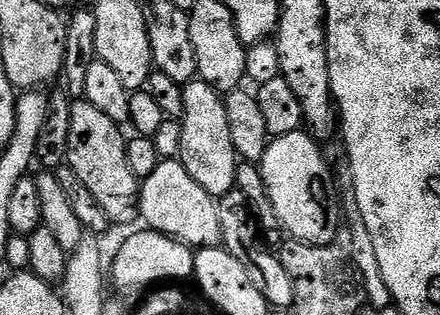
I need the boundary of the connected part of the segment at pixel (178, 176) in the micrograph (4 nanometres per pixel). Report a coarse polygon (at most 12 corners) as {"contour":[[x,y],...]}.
{"contour":[[178,159],[141,182],[151,230],[193,249],[222,241],[215,198]]}

